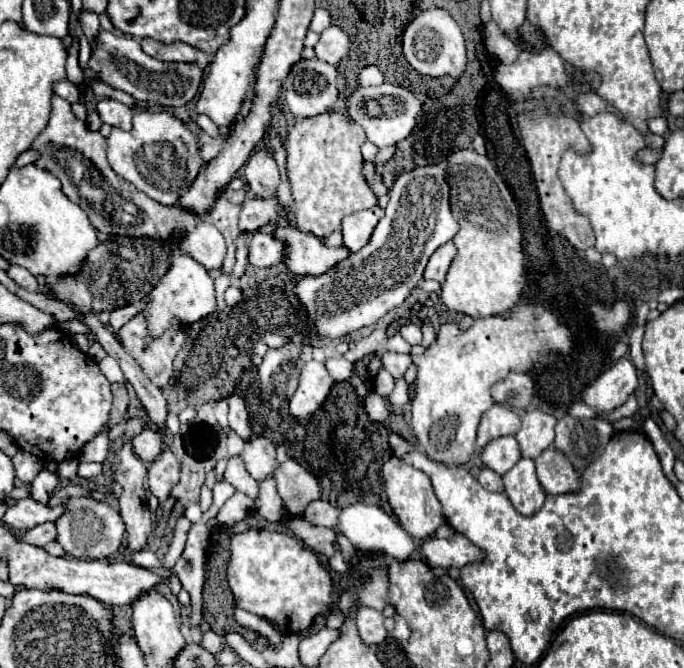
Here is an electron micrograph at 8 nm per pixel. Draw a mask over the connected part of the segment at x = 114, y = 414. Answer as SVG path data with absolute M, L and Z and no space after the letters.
M113 385L113 409L111 409L111 421L107 425L107 429L111 429L113 425L117 425L125 411L127 411L127 403L129 403L129 395L127 395L127 389L123 385Z

